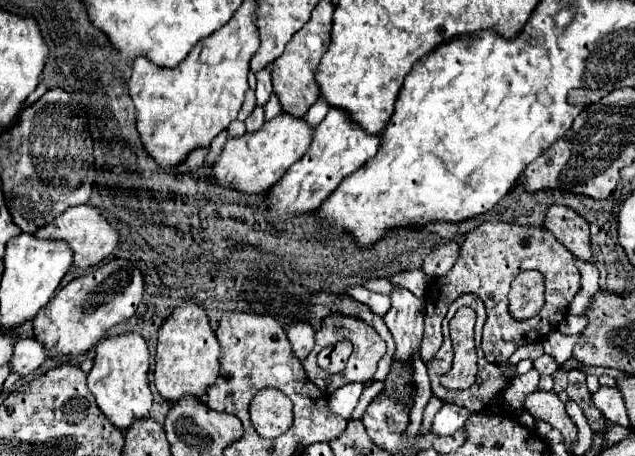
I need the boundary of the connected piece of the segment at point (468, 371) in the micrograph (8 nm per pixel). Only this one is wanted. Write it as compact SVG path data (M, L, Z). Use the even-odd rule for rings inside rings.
M459 308L451 320L451 340L453 340L453 364L441 384L447 388L467 388L467 382L475 382L477 376L477 354L473 344L475 312L471 308Z

